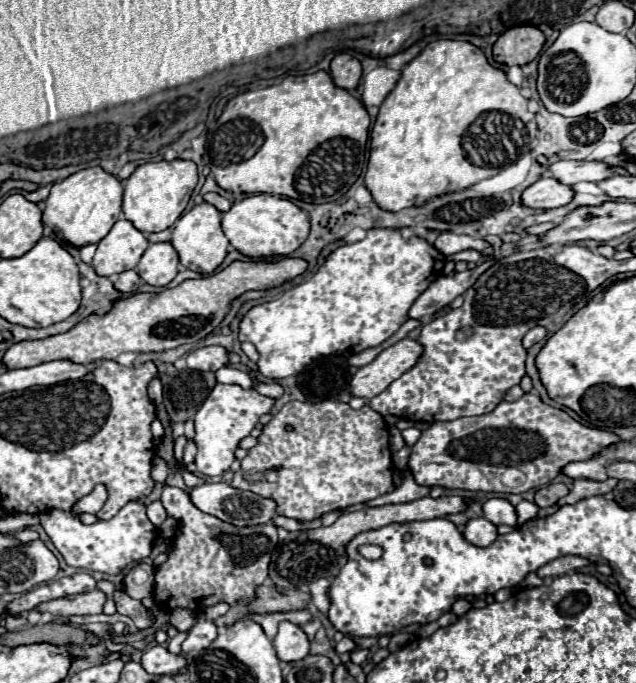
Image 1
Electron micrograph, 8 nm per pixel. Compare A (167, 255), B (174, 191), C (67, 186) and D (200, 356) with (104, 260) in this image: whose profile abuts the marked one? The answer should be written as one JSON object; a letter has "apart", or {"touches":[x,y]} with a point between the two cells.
{"A":{"touches":[142,255]},"B":{"touches":[134,226]},"C":{"touches":[109,229]},"D":"apart"}

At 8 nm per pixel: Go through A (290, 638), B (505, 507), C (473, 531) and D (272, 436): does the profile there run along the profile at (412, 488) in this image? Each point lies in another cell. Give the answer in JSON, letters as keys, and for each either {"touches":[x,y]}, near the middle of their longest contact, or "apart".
{"A":"apart","B":"apart","C":"apart","D":{"touches":[381,495]}}

